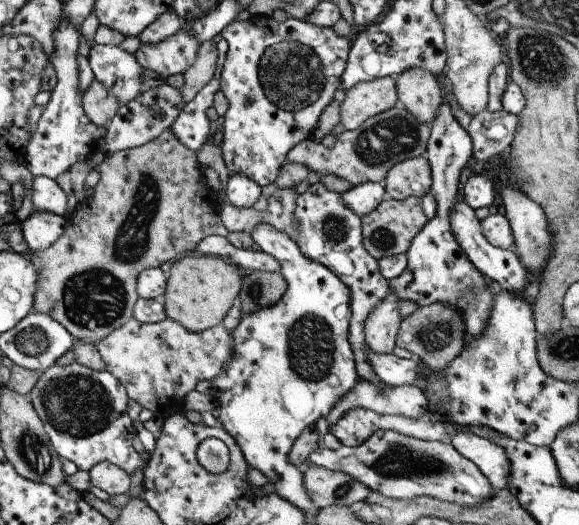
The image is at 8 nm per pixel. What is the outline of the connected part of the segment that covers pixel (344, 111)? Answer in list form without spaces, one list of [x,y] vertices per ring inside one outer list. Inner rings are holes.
[[[392,76],[359,82],[346,91],[340,105],[340,122],[347,130],[357,129],[365,120],[391,109],[398,101],[396,80]]]

